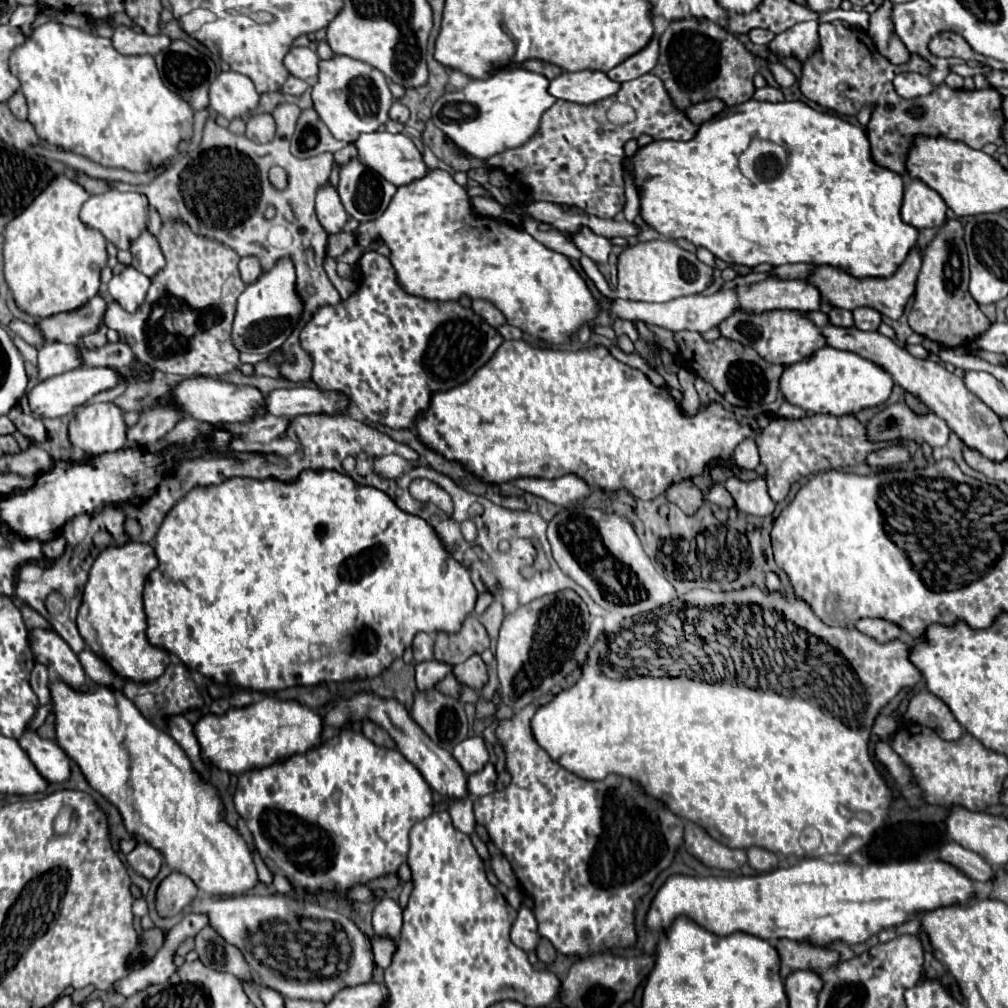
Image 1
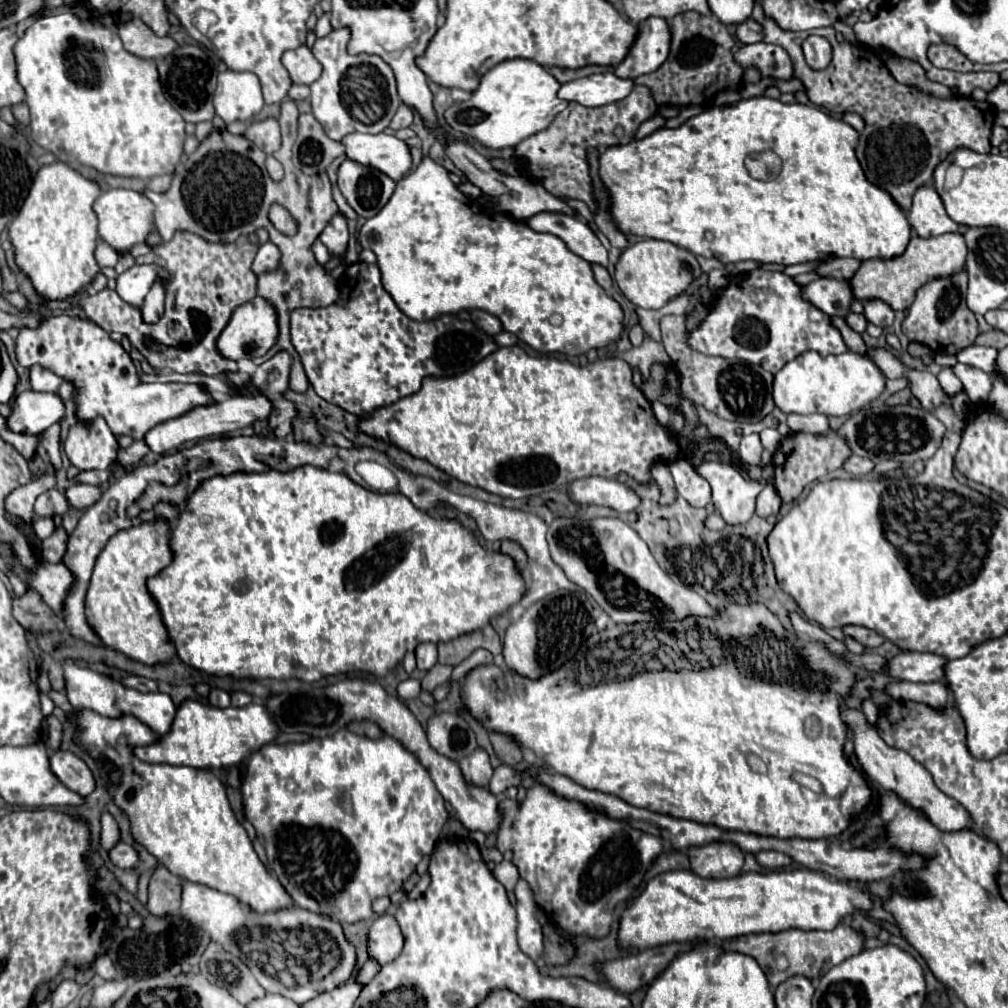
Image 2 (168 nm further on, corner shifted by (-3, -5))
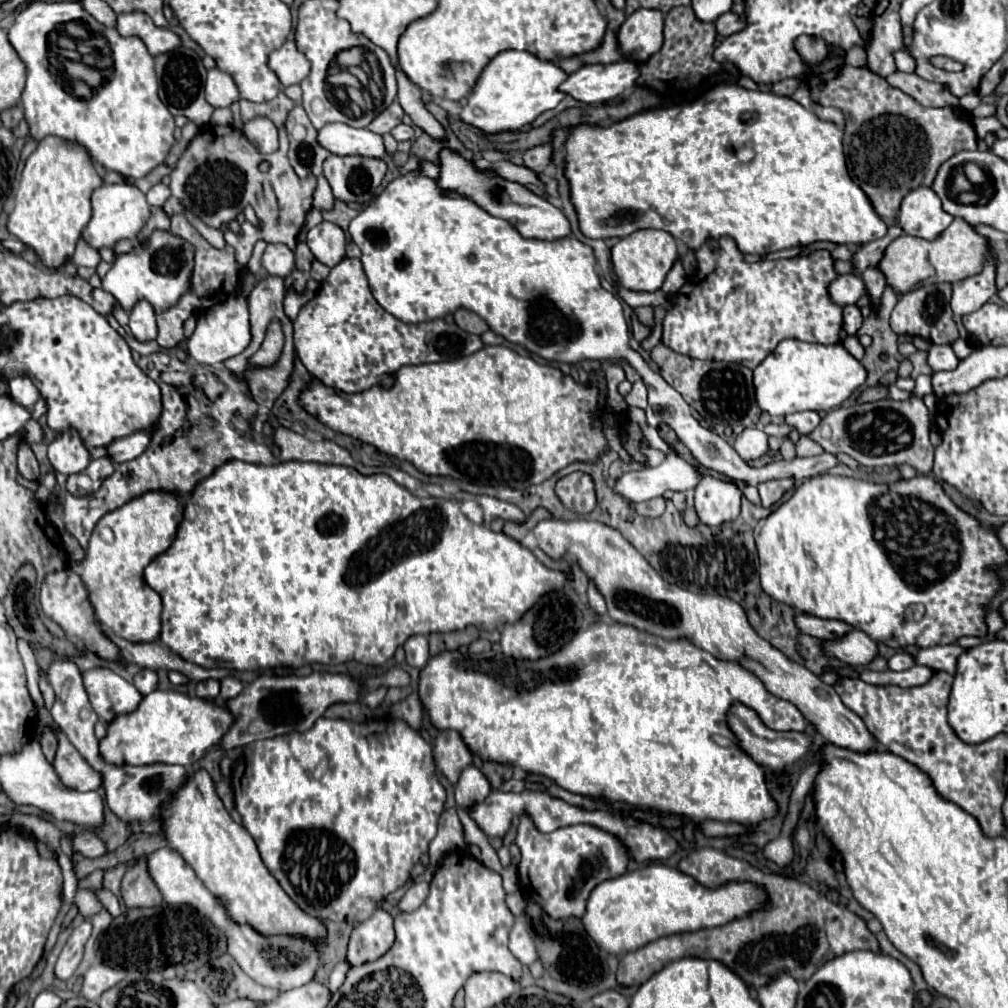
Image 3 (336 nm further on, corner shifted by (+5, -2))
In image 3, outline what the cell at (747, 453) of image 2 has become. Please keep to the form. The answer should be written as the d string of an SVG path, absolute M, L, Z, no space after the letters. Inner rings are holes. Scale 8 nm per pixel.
M746 428L736 436L734 450L746 462L760 458L768 450L768 436L758 428Z

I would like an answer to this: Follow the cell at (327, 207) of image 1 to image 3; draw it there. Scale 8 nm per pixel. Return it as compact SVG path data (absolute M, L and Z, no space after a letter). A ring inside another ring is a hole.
M322 220L318 226L308 230L306 244L310 246L314 258L328 268L336 266L346 252L346 236L338 224Z

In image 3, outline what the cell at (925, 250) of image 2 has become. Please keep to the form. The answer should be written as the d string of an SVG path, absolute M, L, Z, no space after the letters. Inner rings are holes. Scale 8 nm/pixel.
M954 218L954 222L934 240L922 240L908 234L898 236L888 244L878 262L878 270L882 270L890 288L896 294L906 294L920 286L938 284L938 282L958 282L968 276L974 276L982 270L984 260L988 260L988 244L986 238L972 232L972 226L962 218Z

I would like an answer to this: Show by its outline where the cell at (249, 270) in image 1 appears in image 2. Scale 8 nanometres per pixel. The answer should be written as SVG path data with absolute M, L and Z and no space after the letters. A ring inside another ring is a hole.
M270 241L260 245L258 253L256 253L256 259L252 263L254 273L262 275L266 271L276 271L278 265L280 265L280 249L274 243L270 243Z

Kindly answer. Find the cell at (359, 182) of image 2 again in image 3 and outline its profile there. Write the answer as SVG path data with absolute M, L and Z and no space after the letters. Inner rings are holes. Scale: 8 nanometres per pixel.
M330 156L324 162L324 176L332 186L334 198L346 204L370 204L382 178L386 174L386 162L364 156Z

